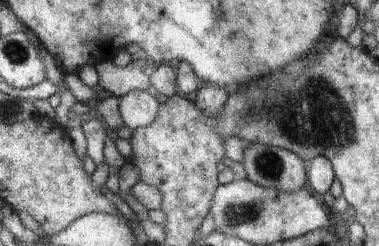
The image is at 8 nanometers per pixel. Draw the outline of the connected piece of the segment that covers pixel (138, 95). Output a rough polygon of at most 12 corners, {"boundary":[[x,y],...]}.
{"boundary":[[147,90],[121,98],[124,125],[148,126],[160,103]]}

